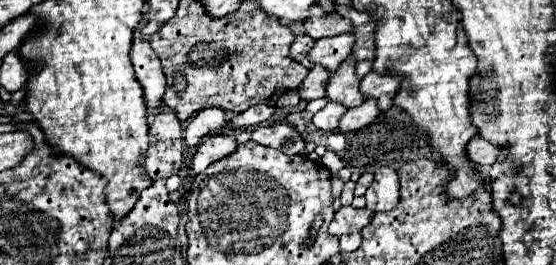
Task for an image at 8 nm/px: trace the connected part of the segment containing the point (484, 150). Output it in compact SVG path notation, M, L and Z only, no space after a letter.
M474 137L468 147L466 147L466 153L470 157L470 161L474 161L476 165L486 165L490 167L502 153L502 147L498 145L492 145L490 141L484 141L482 137Z

